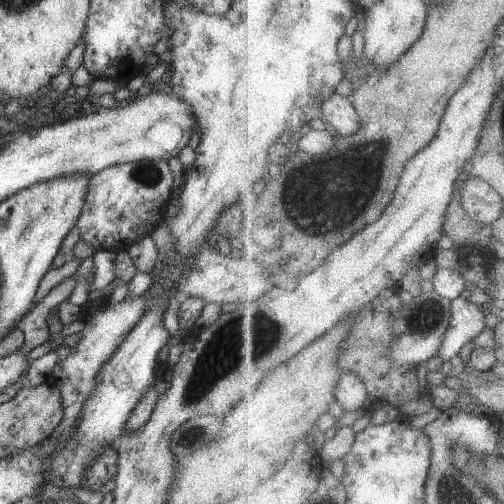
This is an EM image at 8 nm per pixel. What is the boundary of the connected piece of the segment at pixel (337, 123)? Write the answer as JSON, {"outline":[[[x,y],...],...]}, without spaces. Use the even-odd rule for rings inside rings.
{"outline":[[[338,92],[324,105],[324,120],[330,122],[340,136],[350,136],[360,132],[363,127],[361,116],[356,105],[348,97]]]}

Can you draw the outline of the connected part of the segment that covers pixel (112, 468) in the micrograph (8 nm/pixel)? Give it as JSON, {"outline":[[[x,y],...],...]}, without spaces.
{"outline":[[[108,445],[87,470],[83,487],[90,492],[103,490],[106,483],[114,481],[117,477],[118,461],[117,450],[112,445]]]}

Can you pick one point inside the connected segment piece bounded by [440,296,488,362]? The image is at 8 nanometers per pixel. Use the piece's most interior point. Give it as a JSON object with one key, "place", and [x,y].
{"place":[469,320]}

